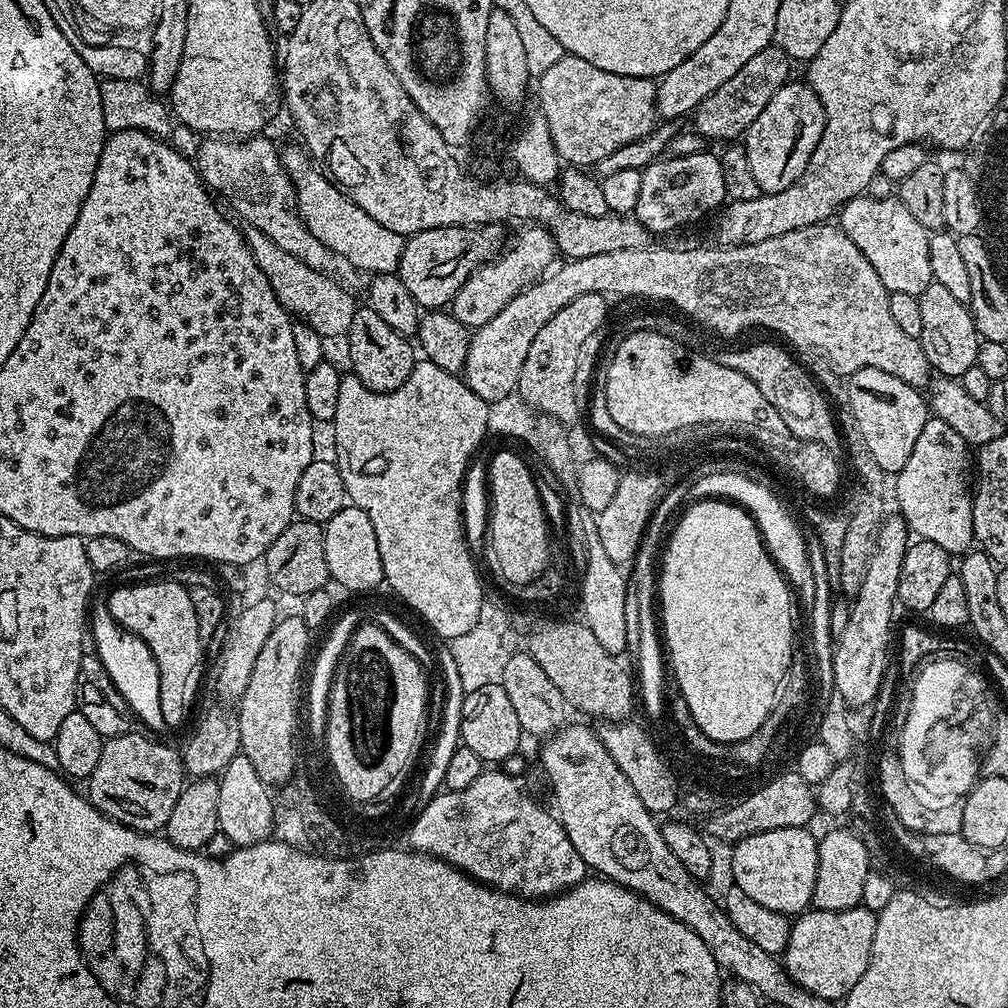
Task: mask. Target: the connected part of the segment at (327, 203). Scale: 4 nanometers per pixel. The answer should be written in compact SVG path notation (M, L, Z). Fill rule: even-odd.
M292 144L286 148L284 146L280 153L282 166L296 190L298 211L310 232L332 251L344 254L361 272L396 272L405 237L375 222L374 218L345 196L308 155L306 148Z

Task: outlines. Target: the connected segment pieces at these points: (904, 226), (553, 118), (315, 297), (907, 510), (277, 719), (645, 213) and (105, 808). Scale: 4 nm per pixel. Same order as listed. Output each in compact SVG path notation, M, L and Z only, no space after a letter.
M856 196L840 209L838 227L847 234L850 242L854 242L854 246L858 246L858 250L862 250L862 254L866 254L870 266L878 270L878 278L888 293L920 297L922 290L933 284L928 245L930 233L918 218L914 218L914 214L910 214L910 210L906 210L906 206L902 206L899 198Z
M564 55L537 79L540 114L547 120L554 150L565 165L587 169L626 142L650 134L658 123L657 81L651 76L610 74L586 58Z
M249 231L246 239L248 248L254 254L254 262L258 262L262 274L266 274L278 302L297 321L304 321L323 338L343 337L350 330L350 322L354 322L358 307L357 297L353 293L345 292L330 277L312 270L305 262L279 249L263 233Z
M930 418L910 454L910 462L894 476L894 496L899 515L919 539L938 542L949 554L964 554L974 544L972 517L973 489L968 488L968 452L970 445L958 430L946 422Z
M298 614L281 615L276 621L266 646L254 662L254 671L250 673L250 686L238 702L239 719L242 721L240 751L250 758L254 770L259 770L258 778L275 781L288 775L291 767L291 735L293 712L295 712L296 673L302 673L301 662L309 662L310 649L307 633L303 626L304 619Z
M715 151L687 154L686 157L669 156L654 161L642 172L642 190L638 193L634 215L650 233L672 232L675 228L698 223L712 211L715 213L725 200L722 166Z
M133 730L105 739L98 766L94 766L94 774L87 778L86 795L103 816L127 828L156 834L166 826L185 783L183 755L170 745Z

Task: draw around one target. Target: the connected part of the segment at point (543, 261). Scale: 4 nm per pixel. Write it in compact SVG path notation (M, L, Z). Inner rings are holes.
M540 225L526 227L510 245L496 257L475 271L459 288L458 294L452 299L450 311L470 330L475 330L490 322L494 316L510 303L523 290L539 281L548 270L546 269L557 257L558 249L552 236Z

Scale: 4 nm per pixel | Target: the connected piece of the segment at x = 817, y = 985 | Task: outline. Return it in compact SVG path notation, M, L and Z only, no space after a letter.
M863 906L850 910L805 910L795 917L788 949L782 954L785 971L801 988L818 998L843 1001L866 974L874 946L877 913Z

